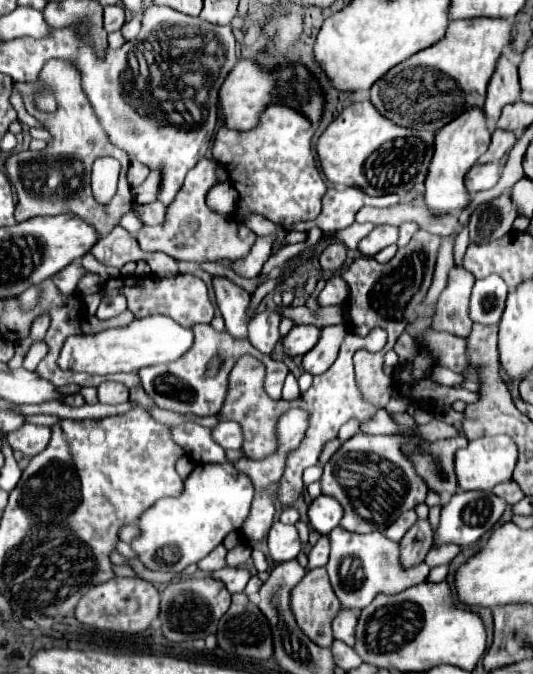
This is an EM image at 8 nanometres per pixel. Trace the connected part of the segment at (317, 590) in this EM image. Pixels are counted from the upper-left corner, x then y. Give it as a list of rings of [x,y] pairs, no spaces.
[[[317,567],[317,569],[309,569],[305,573],[305,577],[293,587],[291,591],[291,611],[293,617],[299,625],[299,629],[319,647],[331,647],[333,643],[333,631],[331,631],[331,623],[337,617],[337,613],[341,611],[341,603],[337,601],[333,589],[329,587],[329,577],[325,567]]]

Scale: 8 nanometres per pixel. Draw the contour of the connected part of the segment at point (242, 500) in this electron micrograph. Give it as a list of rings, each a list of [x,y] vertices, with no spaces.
[[[197,465],[185,479],[179,497],[161,499],[139,517],[135,523],[139,535],[131,541],[131,549],[151,571],[181,573],[187,565],[199,563],[221,545],[227,533],[237,531],[243,525],[251,499],[253,485],[249,477],[239,473],[233,465]]]

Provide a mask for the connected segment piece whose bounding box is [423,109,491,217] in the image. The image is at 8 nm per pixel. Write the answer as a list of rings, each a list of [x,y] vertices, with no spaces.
[[[469,109],[457,119],[453,119],[449,125],[439,129],[435,137],[435,155],[433,165],[429,165],[427,181],[425,181],[425,207],[439,217],[445,213],[459,213],[471,203],[471,195],[465,189],[465,173],[477,163],[477,159],[487,151],[489,147],[489,127],[485,121],[485,115],[481,109]]]

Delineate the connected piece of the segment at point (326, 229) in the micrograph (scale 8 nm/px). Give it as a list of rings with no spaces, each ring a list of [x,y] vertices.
[[[331,185],[323,197],[323,209],[317,219],[293,223],[291,227],[283,227],[285,231],[309,231],[319,227],[323,233],[338,232],[349,227],[355,221],[355,215],[361,207],[391,207],[401,201],[399,195],[383,195],[383,197],[369,197],[357,187],[343,187]]]

